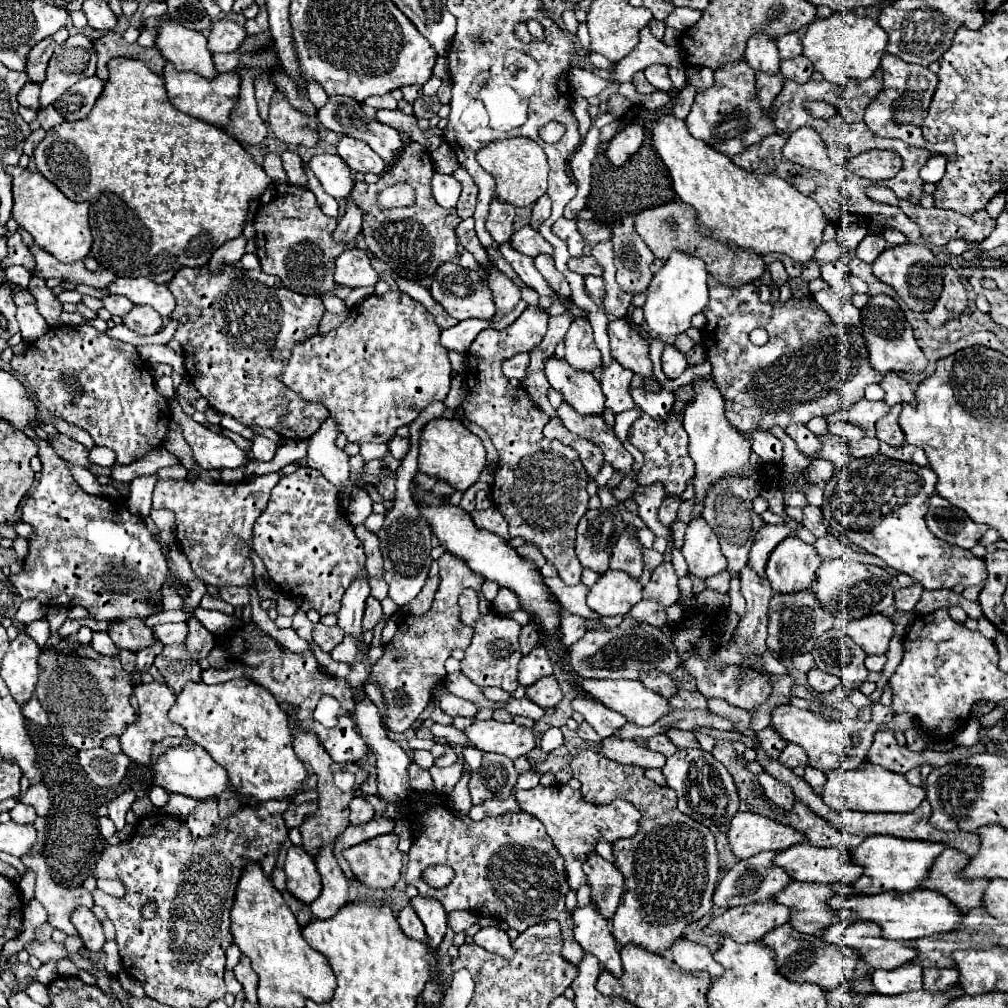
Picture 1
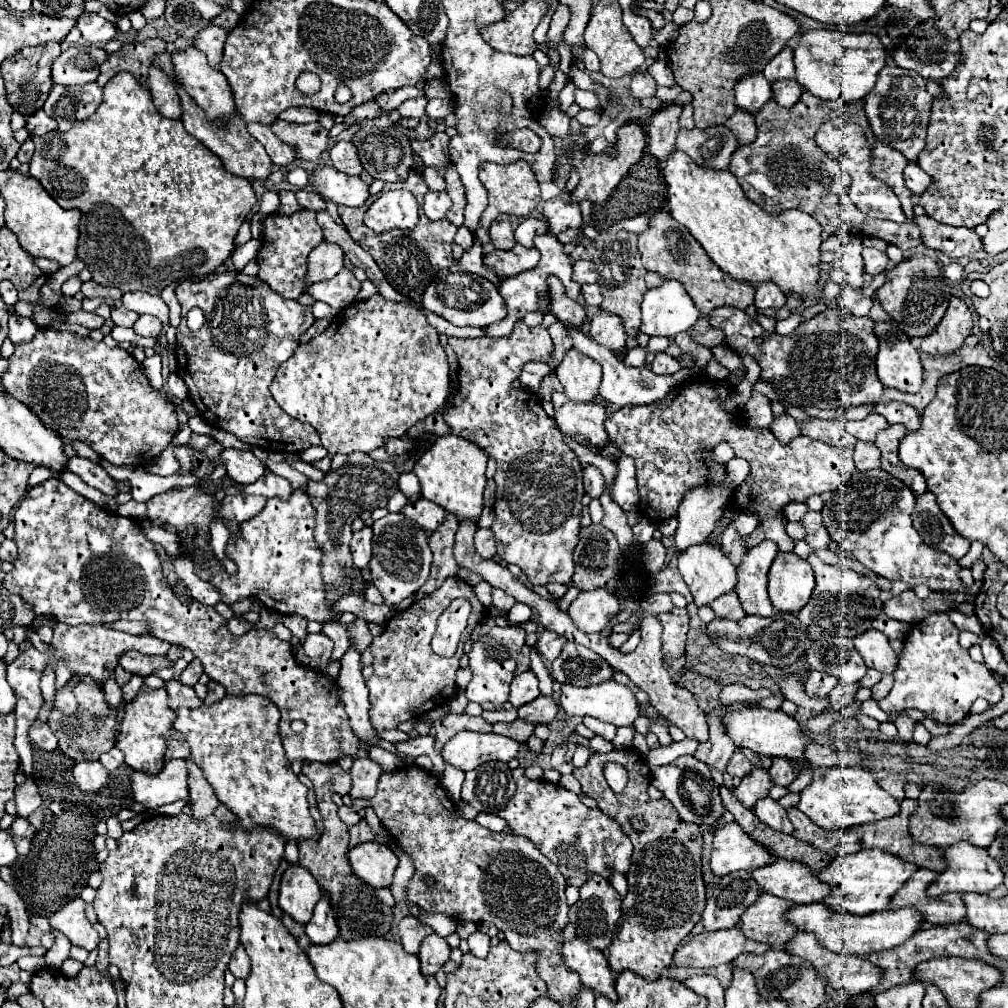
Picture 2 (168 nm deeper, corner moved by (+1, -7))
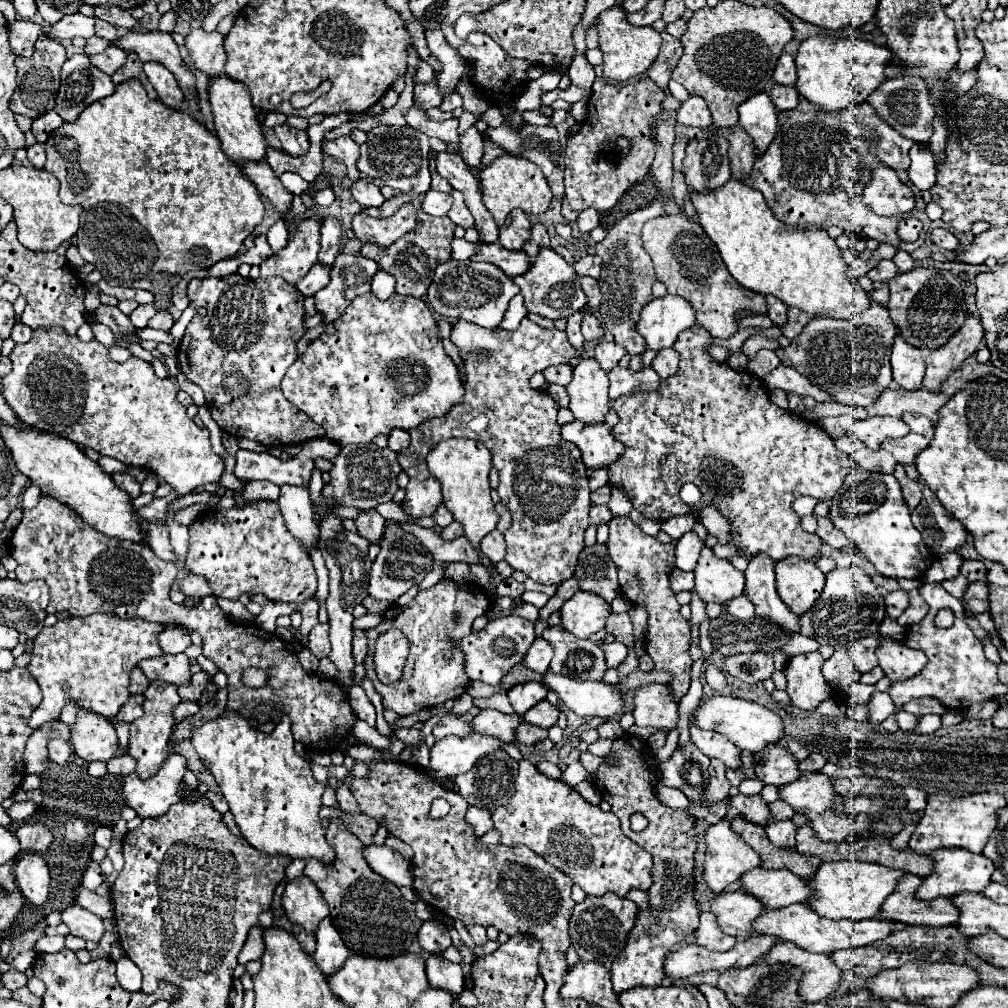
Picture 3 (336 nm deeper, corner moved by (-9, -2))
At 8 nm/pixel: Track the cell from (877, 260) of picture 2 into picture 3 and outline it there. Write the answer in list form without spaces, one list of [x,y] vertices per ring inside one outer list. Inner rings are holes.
[[[881,260],[873,270],[869,270],[869,278],[873,282],[889,282],[897,274],[897,266],[893,260]]]

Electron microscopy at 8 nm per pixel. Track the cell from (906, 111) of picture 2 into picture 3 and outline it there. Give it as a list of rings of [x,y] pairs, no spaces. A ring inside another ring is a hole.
[[[909,70],[901,72],[895,78],[885,80],[869,98],[867,102],[877,110],[877,114],[901,136],[917,142],[917,144],[929,144],[929,138],[933,136],[933,118],[935,118],[935,106],[931,104],[929,88],[925,86],[925,80]]]

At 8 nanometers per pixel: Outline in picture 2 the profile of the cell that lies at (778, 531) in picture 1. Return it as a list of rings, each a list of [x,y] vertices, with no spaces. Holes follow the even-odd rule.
[[[763,541],[757,547],[749,549],[737,567],[737,597],[747,615],[771,617],[775,607],[767,595],[767,573],[777,555],[775,543]]]

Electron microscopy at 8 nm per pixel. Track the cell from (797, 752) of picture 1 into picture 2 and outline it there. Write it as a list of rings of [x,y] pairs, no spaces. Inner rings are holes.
[[[773,759],[773,765],[769,767],[769,777],[771,777],[771,781],[775,785],[787,787],[797,777],[797,771],[793,771],[793,767],[789,765],[789,761],[785,761],[785,759]]]

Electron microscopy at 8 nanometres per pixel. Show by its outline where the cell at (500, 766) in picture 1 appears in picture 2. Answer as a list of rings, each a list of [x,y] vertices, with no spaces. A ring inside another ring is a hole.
[[[491,761],[467,773],[461,799],[481,813],[499,813],[513,793],[515,781],[509,765],[503,761]]]

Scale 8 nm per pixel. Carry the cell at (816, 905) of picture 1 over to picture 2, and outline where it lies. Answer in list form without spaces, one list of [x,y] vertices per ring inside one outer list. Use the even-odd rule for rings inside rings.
[[[763,893],[751,907],[747,907],[747,911],[743,911],[737,927],[747,939],[783,947],[797,933],[797,929],[785,919],[787,907],[791,907],[787,901]]]

